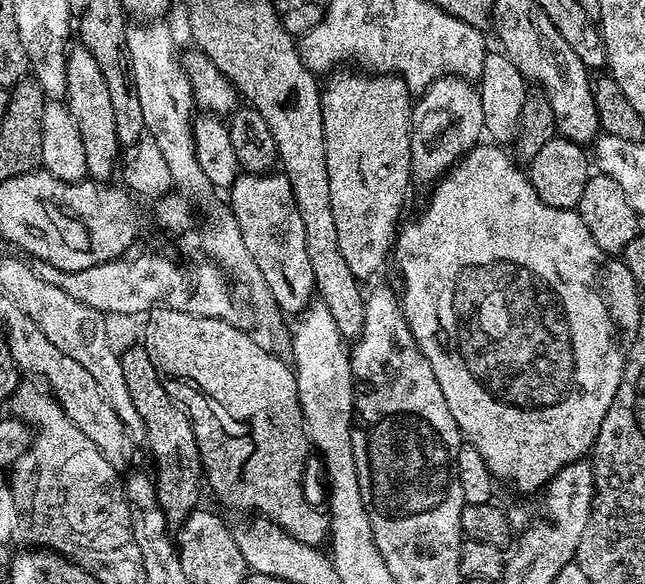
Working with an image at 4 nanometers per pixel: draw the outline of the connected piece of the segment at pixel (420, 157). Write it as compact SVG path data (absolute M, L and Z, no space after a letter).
M443 76L419 93L412 106L410 158L412 178L418 185L432 186L448 175L467 152L481 143L485 135L480 89L460 76Z

